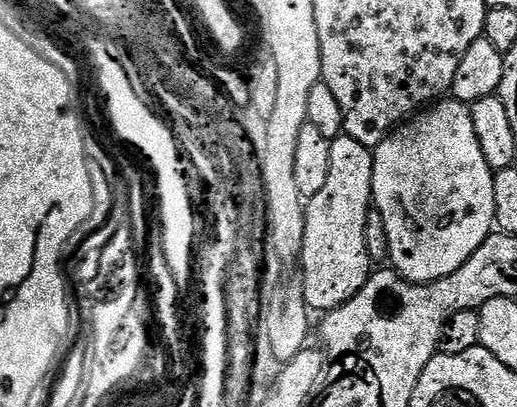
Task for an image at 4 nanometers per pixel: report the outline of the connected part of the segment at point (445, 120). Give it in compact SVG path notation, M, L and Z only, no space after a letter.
M441 99L432 107L418 112L412 119L397 126L388 137L384 137L373 150L373 205L383 215L383 227L387 227L387 243L389 244L389 261L406 281L422 285L428 281L438 281L451 271L459 271L467 259L481 246L495 229L495 183L494 170L489 168L487 159L483 159L483 151L479 151L479 139L475 135L473 110L464 101L456 99Z

